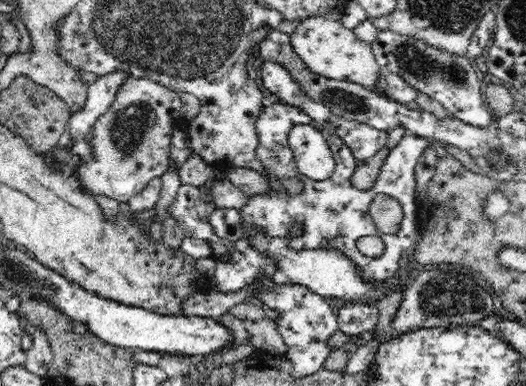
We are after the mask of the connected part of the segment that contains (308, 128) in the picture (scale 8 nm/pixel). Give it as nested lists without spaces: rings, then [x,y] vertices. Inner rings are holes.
[[[298,123],[289,130],[287,144],[293,151],[299,173],[315,181],[329,179],[335,162],[325,136],[312,125]]]

